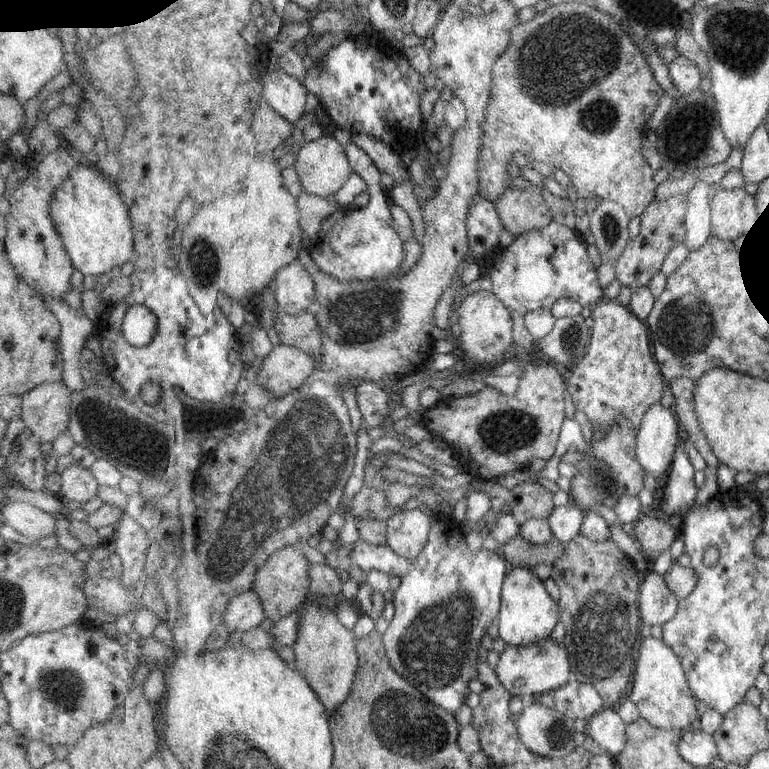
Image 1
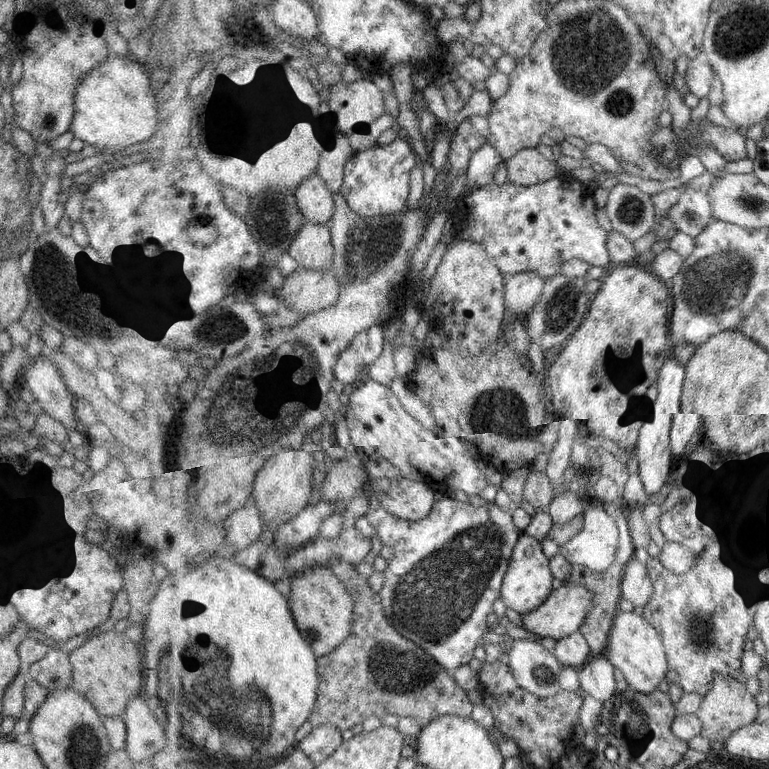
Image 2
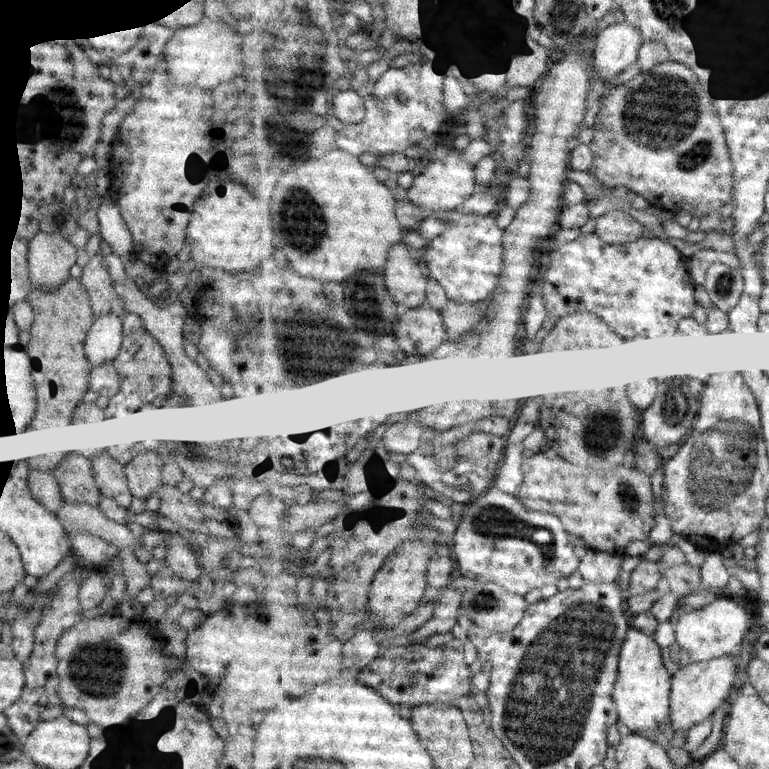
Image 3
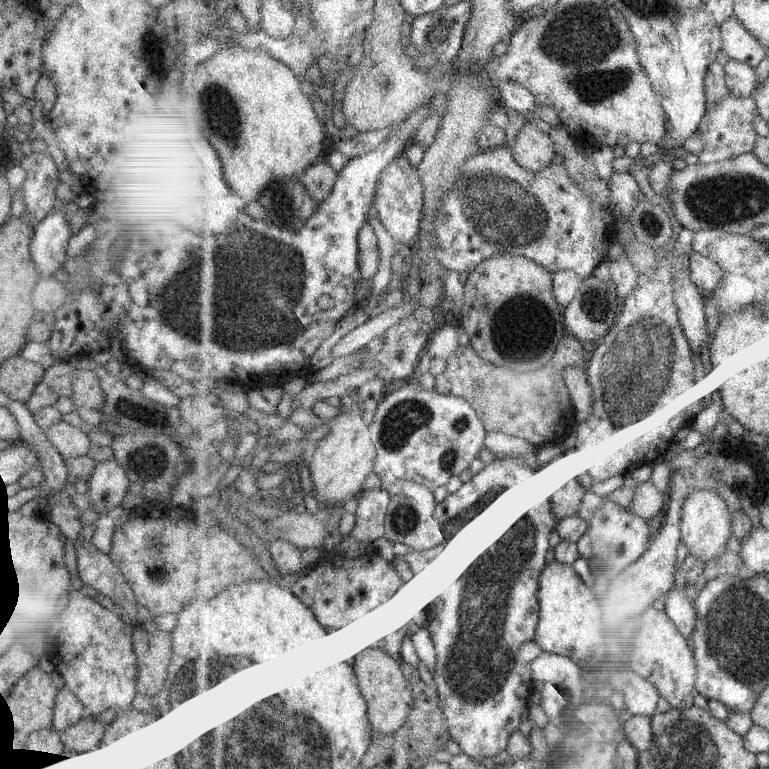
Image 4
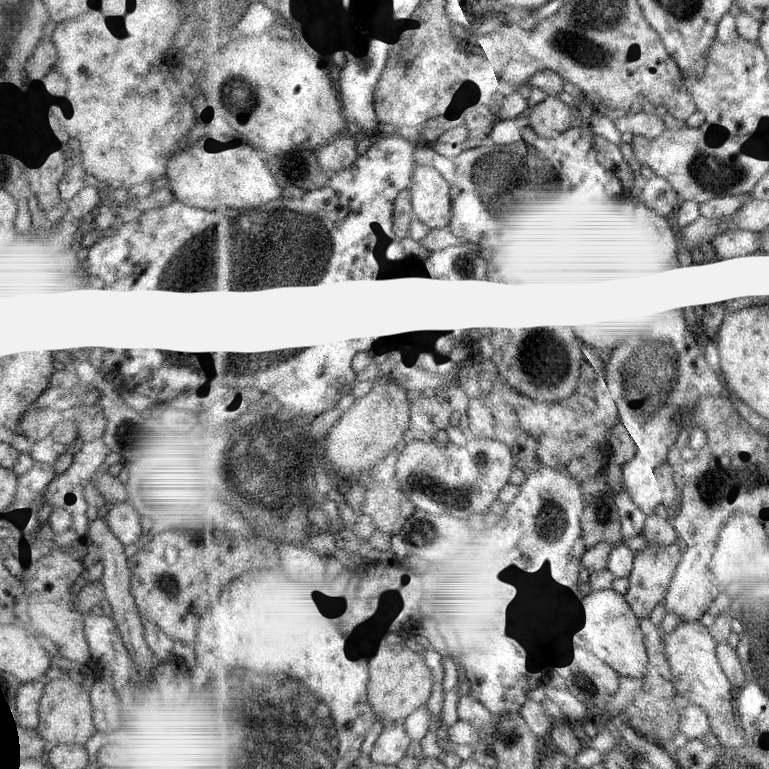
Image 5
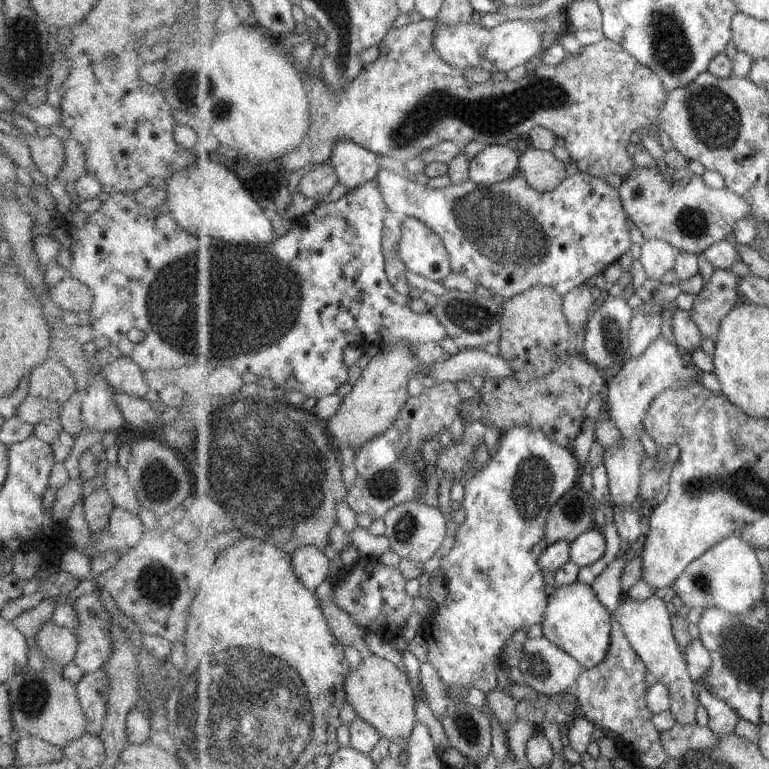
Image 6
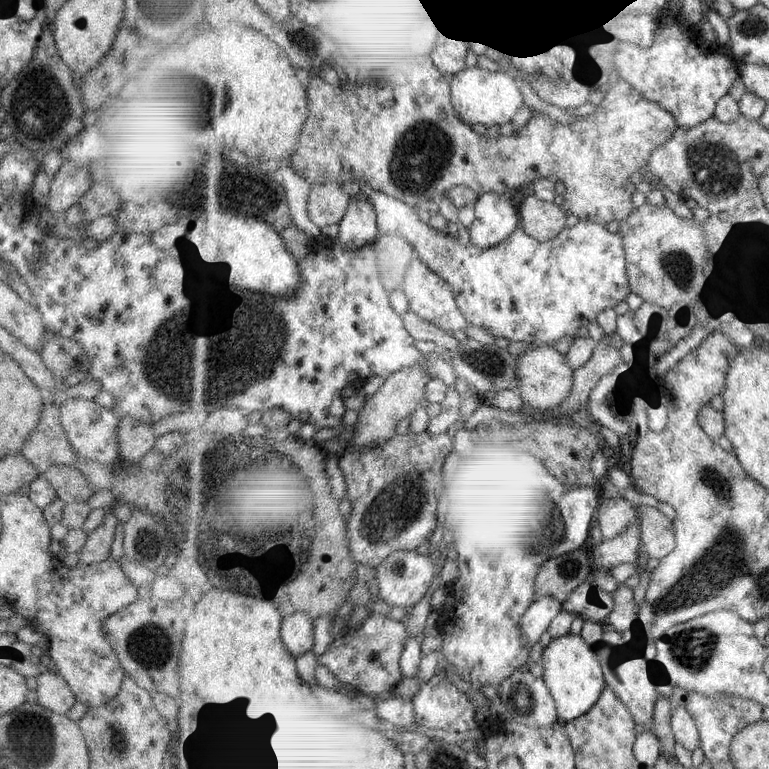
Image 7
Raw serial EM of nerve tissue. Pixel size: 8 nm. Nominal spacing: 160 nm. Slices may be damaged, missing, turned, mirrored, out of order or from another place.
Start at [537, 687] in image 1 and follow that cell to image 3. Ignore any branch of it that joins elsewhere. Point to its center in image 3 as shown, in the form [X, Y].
[698, 690]

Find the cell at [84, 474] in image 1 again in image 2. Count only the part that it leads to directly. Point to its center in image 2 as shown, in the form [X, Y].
[45, 381]

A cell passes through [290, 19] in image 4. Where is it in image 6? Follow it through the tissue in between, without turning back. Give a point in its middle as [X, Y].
[273, 8]

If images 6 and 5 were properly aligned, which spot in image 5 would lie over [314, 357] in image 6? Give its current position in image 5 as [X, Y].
[330, 366]

